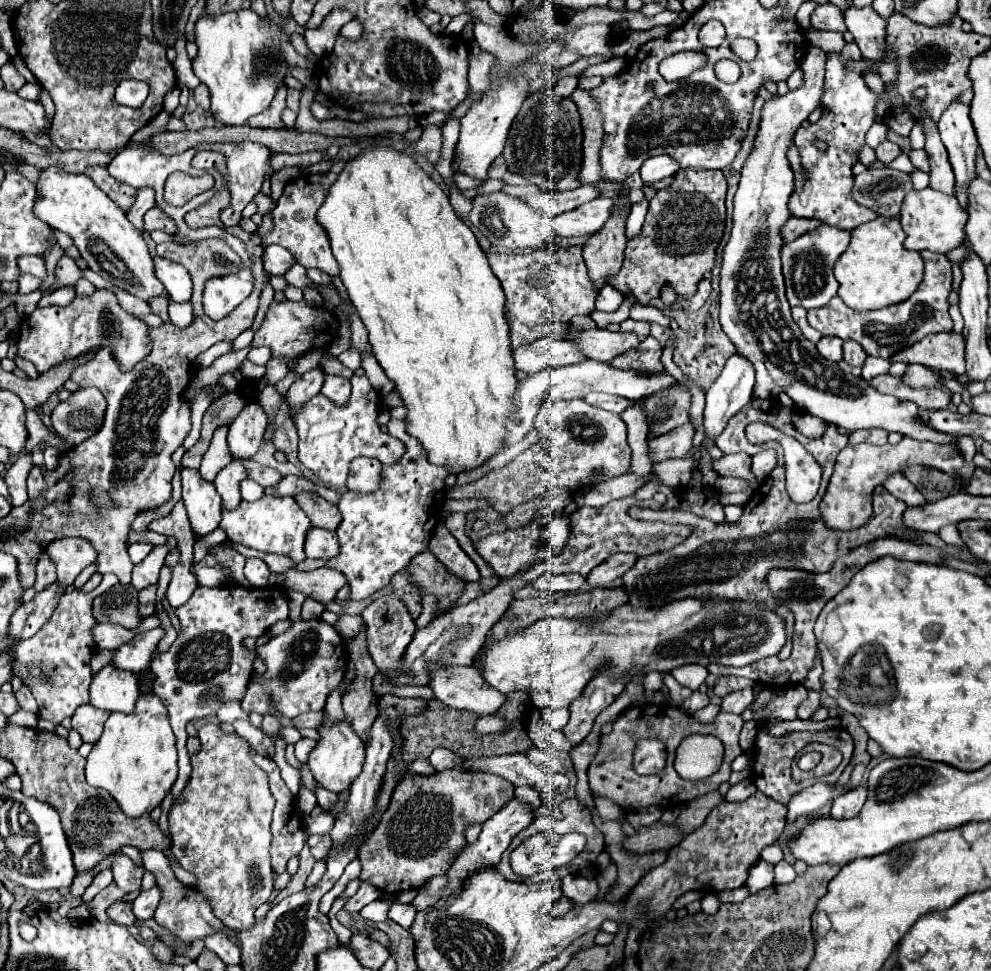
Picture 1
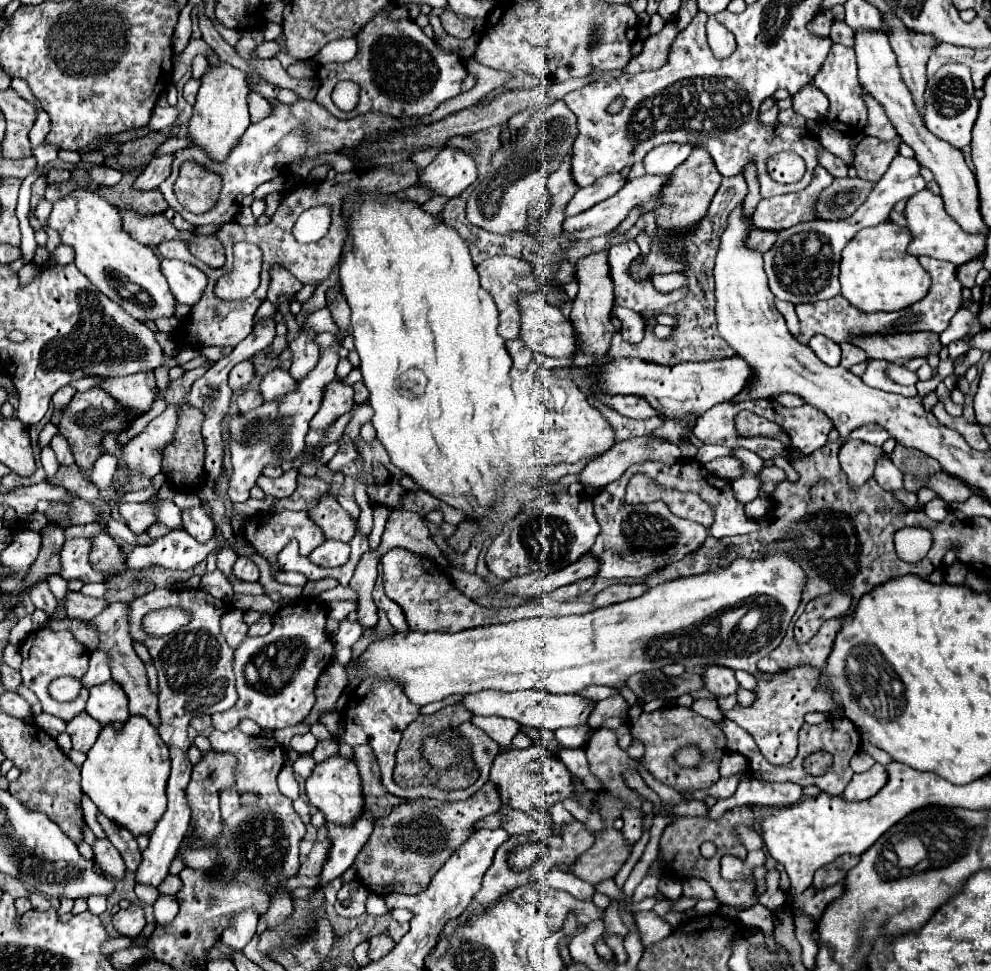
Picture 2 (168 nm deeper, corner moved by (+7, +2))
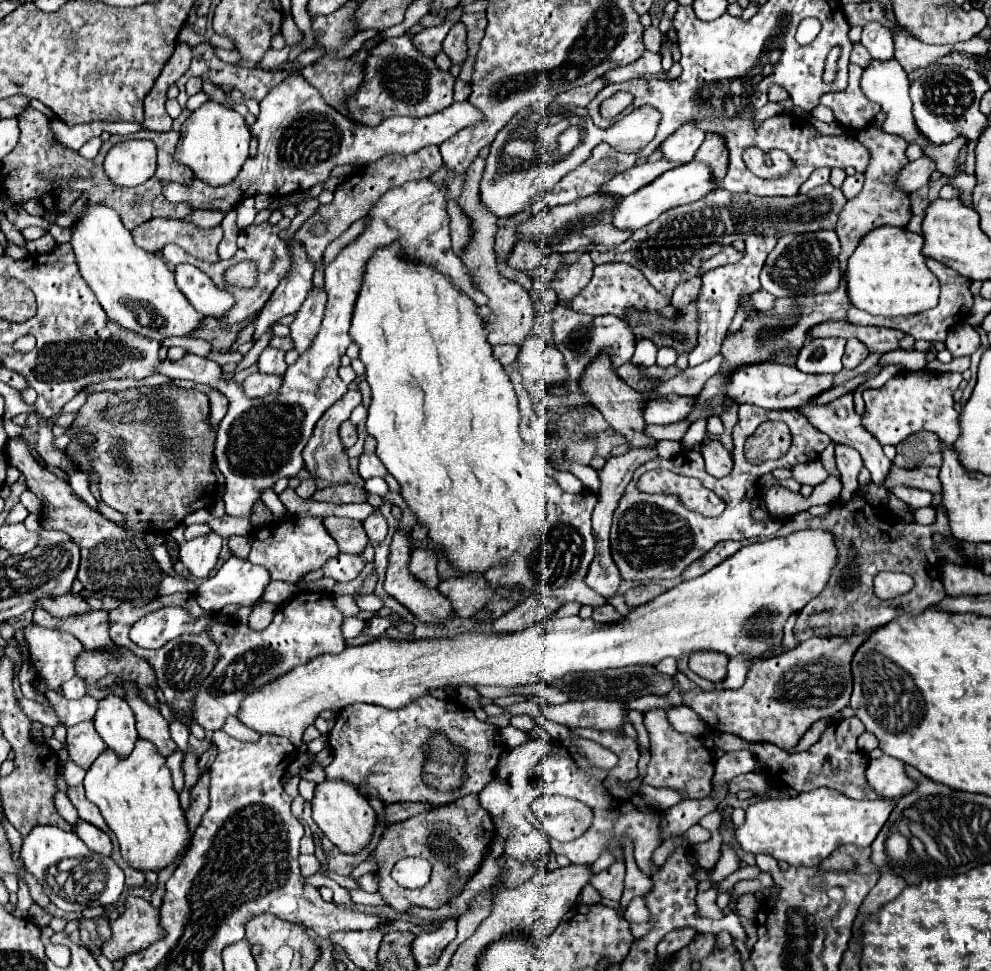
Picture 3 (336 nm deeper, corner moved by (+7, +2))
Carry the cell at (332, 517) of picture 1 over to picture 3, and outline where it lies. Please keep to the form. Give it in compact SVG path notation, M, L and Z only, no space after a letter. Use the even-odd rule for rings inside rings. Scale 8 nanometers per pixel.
M326 517L324 525L332 539L338 543L340 551L350 555L362 555L370 539L366 537L362 523L348 517Z

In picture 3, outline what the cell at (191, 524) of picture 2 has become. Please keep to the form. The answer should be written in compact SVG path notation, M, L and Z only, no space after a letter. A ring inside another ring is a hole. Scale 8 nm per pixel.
M182 522L170 532L170 536L179 542L180 561L194 577L206 579L216 567L222 549L222 539L216 533L210 533L206 537L196 537L187 543L183 535L184 529L185 524Z

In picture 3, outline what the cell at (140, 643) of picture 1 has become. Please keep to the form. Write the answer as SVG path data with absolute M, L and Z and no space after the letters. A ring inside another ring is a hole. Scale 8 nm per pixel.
M72 677L72 679L66 681L60 689L62 689L62 693L64 693L66 699L80 699L80 697L84 697L84 693L86 693L84 679L80 679L80 677Z

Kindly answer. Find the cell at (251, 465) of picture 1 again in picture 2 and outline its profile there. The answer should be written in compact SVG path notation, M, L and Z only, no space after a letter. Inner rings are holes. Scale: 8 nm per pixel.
M290 469L286 471L282 477L278 479L270 479L266 475L260 475L258 479L258 485L260 489L266 493L266 495L274 495L274 497L288 497L296 491L296 477L298 471L296 469Z

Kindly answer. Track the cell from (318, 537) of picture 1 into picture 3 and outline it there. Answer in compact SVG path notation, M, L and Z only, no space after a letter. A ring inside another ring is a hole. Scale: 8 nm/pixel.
M348 553L336 555L328 565L324 565L324 575L332 577L334 581L354 581L364 569L362 557L352 557Z

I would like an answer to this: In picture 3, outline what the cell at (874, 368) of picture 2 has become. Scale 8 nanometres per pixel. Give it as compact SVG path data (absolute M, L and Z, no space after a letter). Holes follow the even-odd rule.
M900 371L888 379L884 387L862 391L866 401L866 415L862 417L862 423L874 433L880 445L898 445L904 441L904 437L920 429L934 431L944 443L952 445L960 437L959 413L954 409L952 399L952 393L958 389L960 381L962 375L952 371Z

